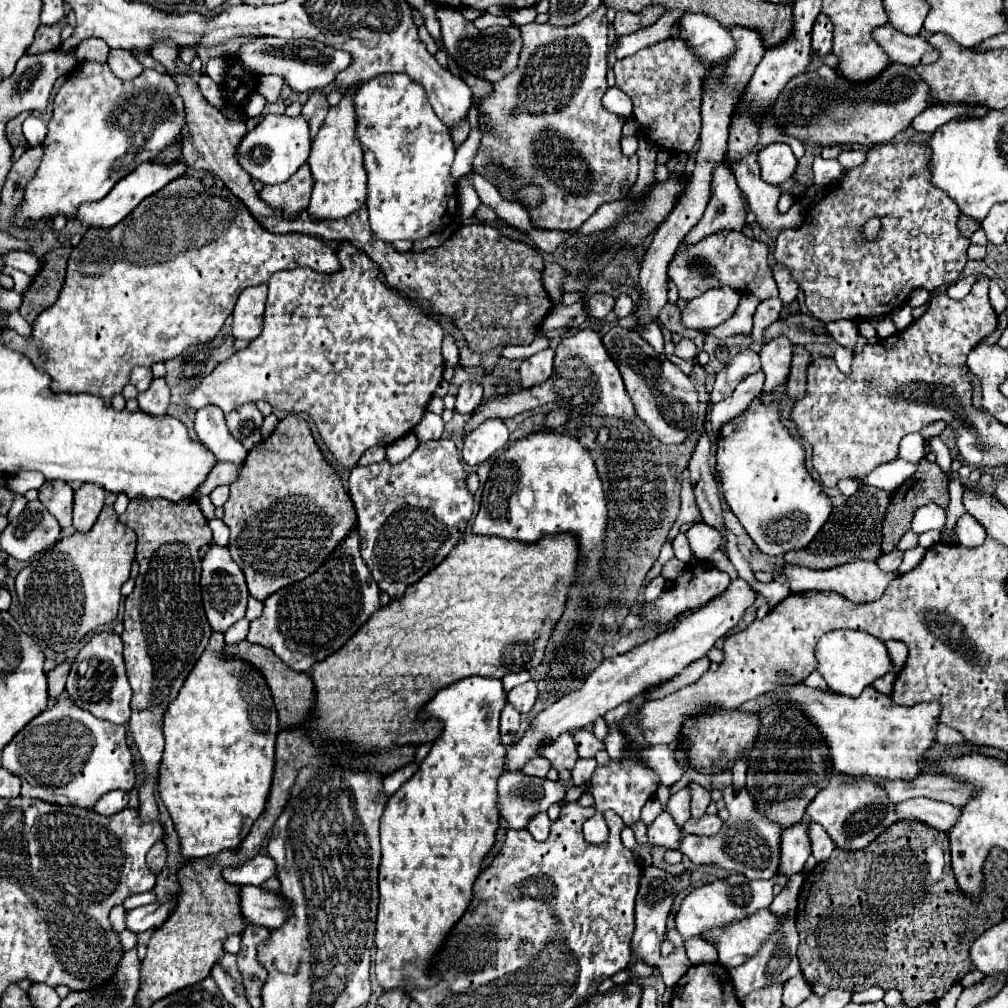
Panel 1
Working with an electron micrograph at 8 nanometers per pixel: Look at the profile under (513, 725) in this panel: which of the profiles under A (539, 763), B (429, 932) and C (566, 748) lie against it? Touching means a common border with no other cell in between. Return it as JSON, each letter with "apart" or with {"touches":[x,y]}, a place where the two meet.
{"A":"apart","B":{"touches":[499,726]},"C":"apart"}

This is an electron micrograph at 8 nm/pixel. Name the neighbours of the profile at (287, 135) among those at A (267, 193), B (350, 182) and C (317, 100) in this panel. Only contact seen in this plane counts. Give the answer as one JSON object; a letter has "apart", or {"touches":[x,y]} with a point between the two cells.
{"A":{"touches":[288,178]},"B":{"touches":[310,150]},"C":{"touches":[308,124]}}

